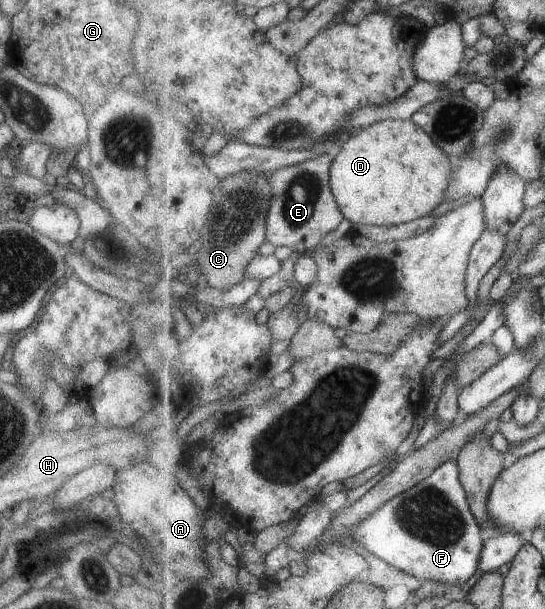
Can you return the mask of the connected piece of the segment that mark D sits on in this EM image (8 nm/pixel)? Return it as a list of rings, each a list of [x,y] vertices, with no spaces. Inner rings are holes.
[[[384,119],[355,132],[336,152],[331,188],[346,219],[363,225],[399,225],[428,216],[444,202],[452,158],[414,121]]]

